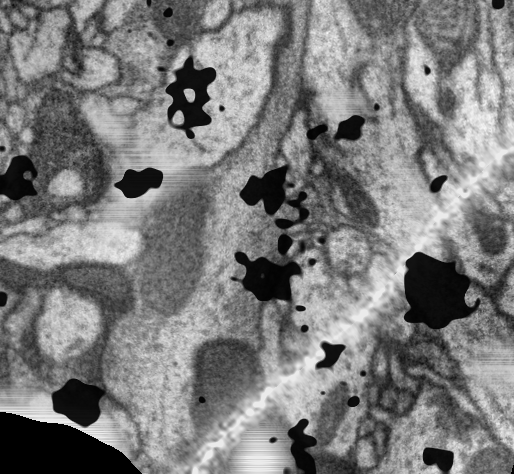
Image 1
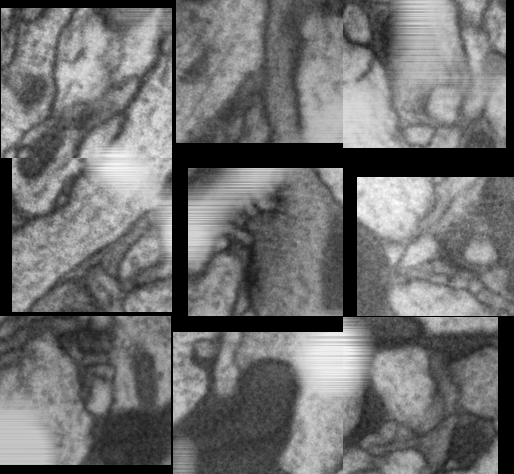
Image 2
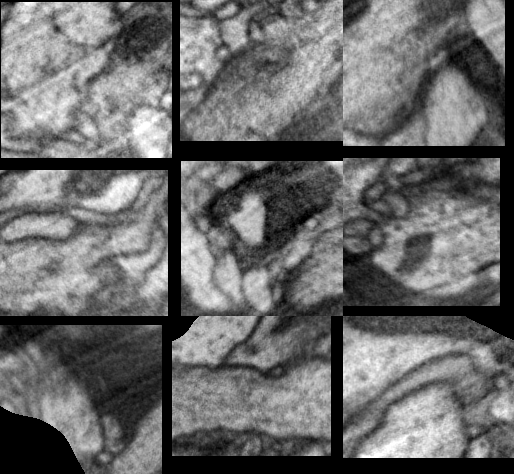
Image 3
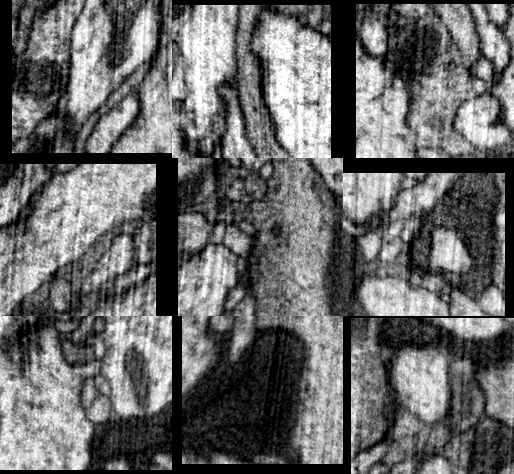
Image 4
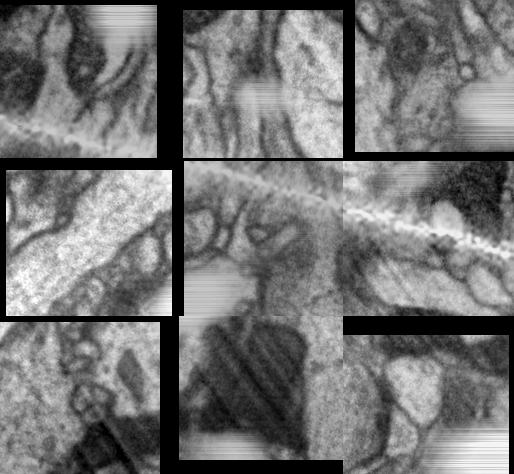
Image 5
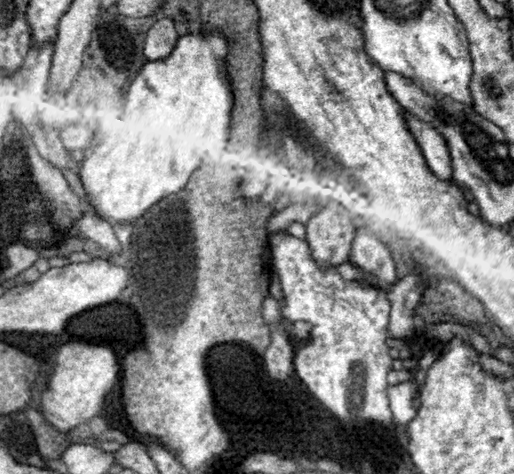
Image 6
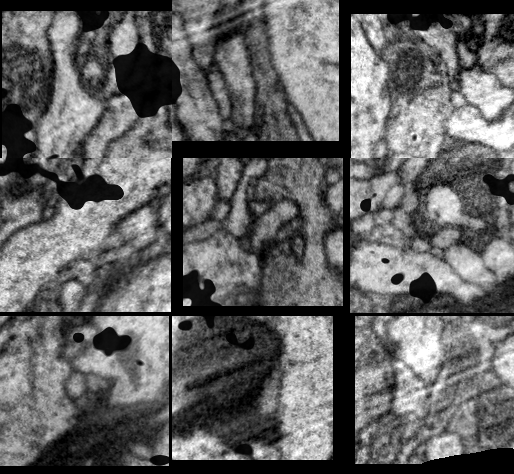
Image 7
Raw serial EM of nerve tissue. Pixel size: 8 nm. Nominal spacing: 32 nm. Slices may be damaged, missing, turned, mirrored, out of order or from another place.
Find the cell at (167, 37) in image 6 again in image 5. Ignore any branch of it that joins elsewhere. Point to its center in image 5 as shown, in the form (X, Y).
(368, 16)

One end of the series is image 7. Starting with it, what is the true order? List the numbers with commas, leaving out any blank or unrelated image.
7, 5, 3, 4, 1, 2, 6

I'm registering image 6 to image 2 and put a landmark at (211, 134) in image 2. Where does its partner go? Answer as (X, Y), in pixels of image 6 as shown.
(316, 155)

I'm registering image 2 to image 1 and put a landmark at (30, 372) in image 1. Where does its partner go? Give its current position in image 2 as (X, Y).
(428, 435)

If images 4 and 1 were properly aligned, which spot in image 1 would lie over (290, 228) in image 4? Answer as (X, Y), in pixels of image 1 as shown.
(245, 219)

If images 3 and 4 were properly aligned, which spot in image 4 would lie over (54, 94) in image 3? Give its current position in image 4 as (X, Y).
(384, 152)

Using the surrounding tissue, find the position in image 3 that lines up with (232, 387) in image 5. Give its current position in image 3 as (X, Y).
(112, 348)

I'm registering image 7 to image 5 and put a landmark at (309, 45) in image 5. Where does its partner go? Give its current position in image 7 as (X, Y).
(305, 1)

